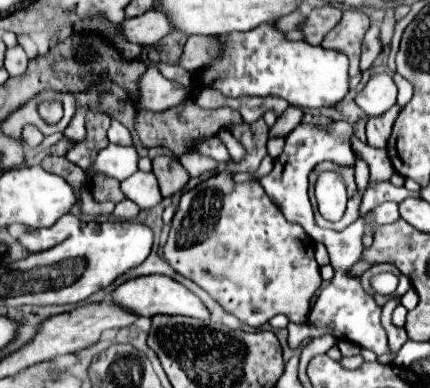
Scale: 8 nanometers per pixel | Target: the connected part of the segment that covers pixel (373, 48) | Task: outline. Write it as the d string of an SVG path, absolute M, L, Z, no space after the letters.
M373 23L369 27L369 31L365 33L363 39L363 53L361 53L361 69L369 69L373 65L373 61L379 57L383 45L381 45L381 31L379 31L379 23Z

